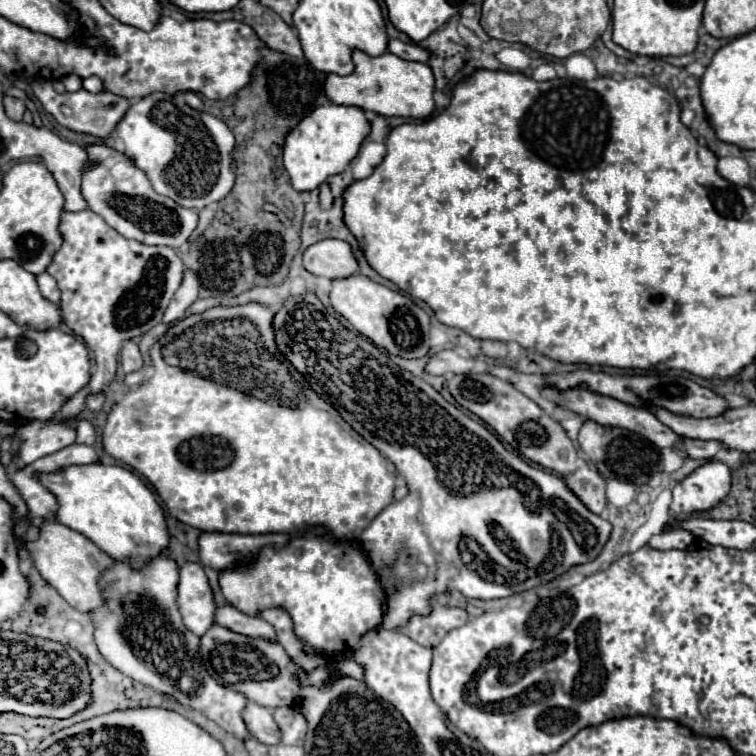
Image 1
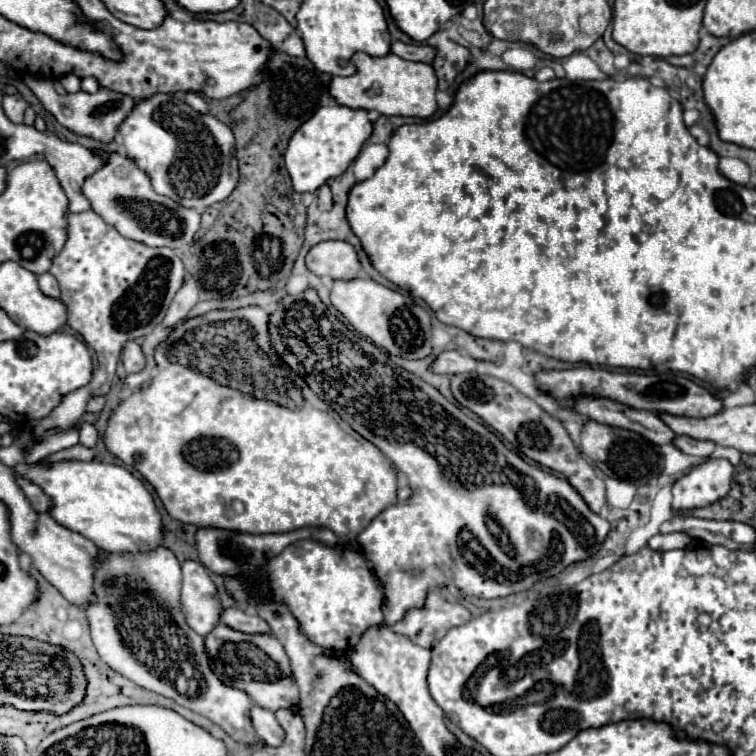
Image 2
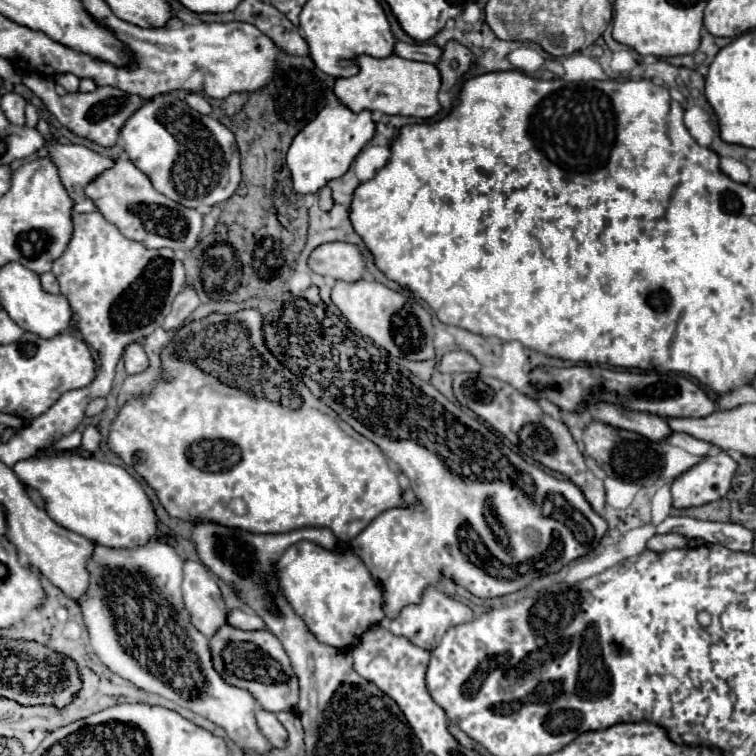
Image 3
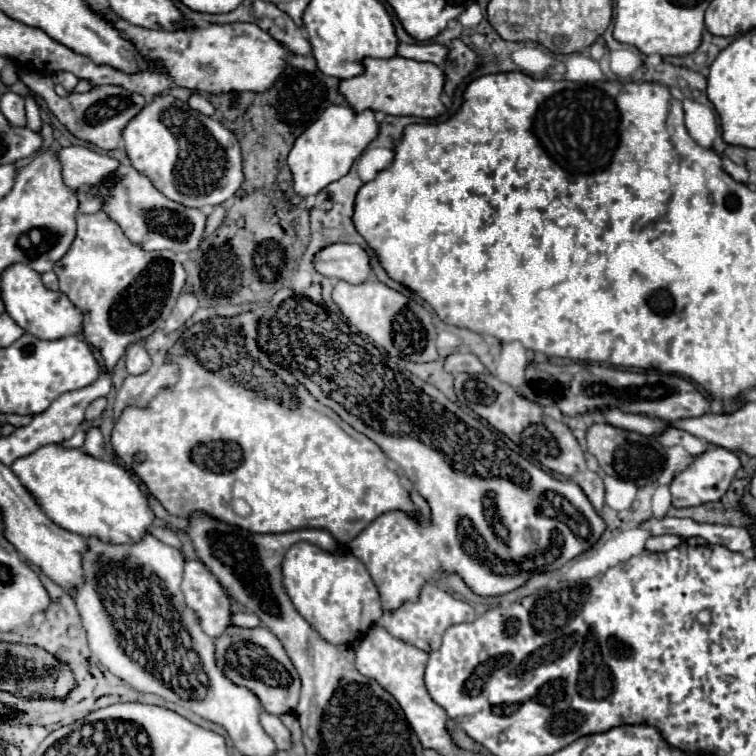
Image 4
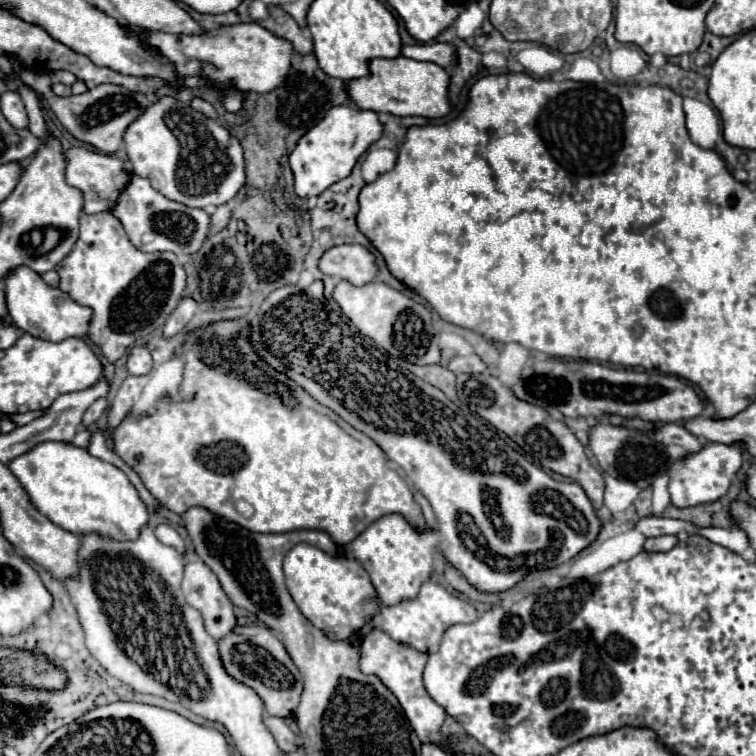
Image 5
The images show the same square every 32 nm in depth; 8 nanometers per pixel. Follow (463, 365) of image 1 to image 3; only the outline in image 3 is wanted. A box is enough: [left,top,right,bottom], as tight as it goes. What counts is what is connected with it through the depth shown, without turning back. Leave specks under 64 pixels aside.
[438,350,480,374]

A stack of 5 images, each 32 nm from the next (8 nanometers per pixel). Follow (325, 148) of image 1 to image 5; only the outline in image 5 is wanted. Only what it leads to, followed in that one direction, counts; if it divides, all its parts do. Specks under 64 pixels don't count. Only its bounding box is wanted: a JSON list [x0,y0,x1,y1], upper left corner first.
[290,106,382,198]

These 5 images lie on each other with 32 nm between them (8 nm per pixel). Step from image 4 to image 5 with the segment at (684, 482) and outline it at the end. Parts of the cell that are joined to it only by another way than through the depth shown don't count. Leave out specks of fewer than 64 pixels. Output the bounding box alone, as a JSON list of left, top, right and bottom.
[668,444,742,508]

